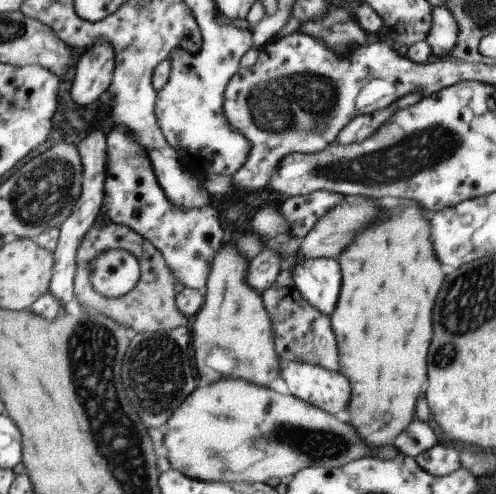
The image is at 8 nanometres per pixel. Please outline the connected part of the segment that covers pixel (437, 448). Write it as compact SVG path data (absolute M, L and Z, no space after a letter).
M438 442L429 450L415 456L413 460L421 470L432 473L433 476L445 476L459 466L455 448L443 446Z

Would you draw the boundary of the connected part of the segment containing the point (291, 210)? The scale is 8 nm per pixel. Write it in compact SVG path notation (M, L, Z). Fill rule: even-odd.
M323 189L301 196L287 197L278 207L289 223L292 236L300 241L305 238L305 234L318 218L344 200L344 195Z

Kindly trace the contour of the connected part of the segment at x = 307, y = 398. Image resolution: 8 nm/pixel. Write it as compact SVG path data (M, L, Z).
M280 362L279 378L285 382L289 395L316 406L322 411L344 415L349 398L349 384L339 371L325 370L317 365Z

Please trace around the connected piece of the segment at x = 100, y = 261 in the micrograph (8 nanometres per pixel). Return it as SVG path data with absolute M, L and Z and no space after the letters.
M104 251L91 262L91 283L105 298L121 298L139 280L140 268L130 252Z

